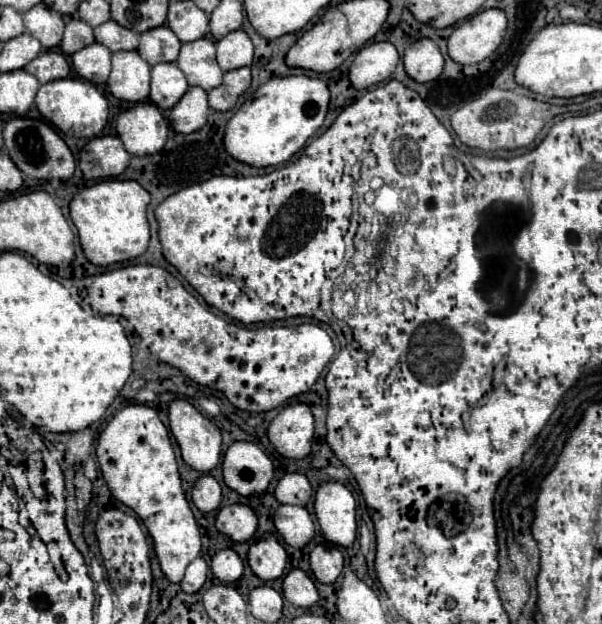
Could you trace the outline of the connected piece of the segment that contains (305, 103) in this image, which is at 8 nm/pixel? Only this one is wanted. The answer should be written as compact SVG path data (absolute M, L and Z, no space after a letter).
M293 75L293 77L273 77L263 83L253 95L249 95L235 115L227 121L223 145L225 151L247 165L253 167L275 167L291 159L291 155L303 149L327 114L329 89L321 79Z

